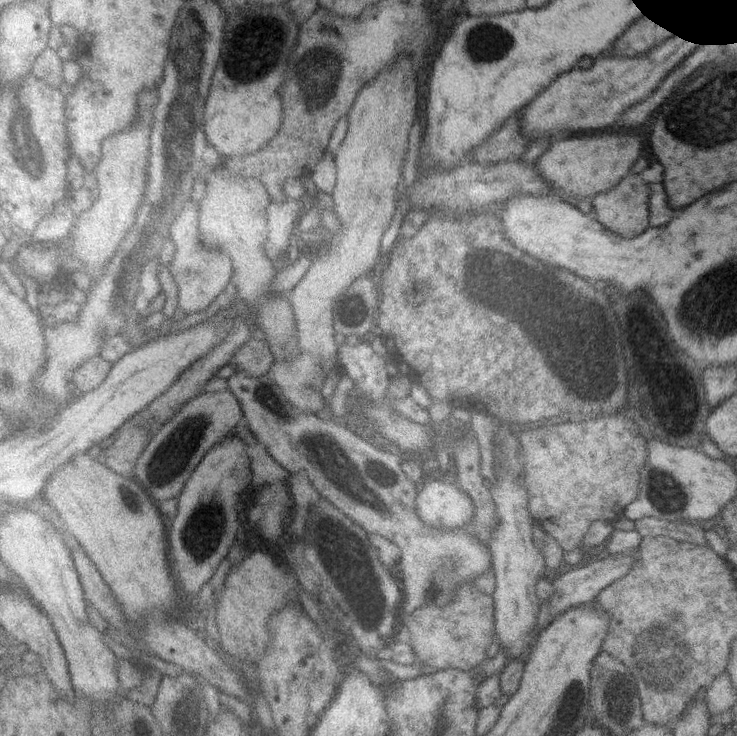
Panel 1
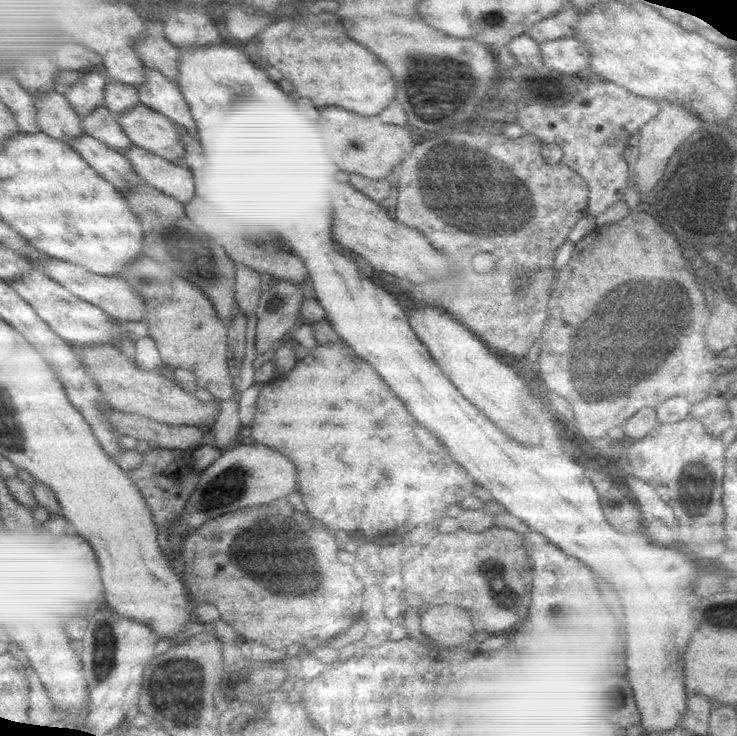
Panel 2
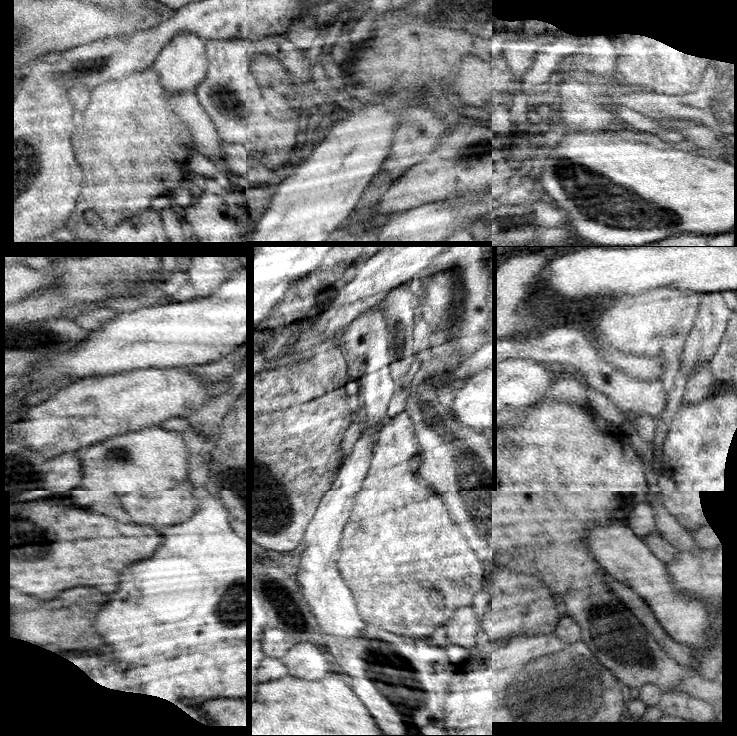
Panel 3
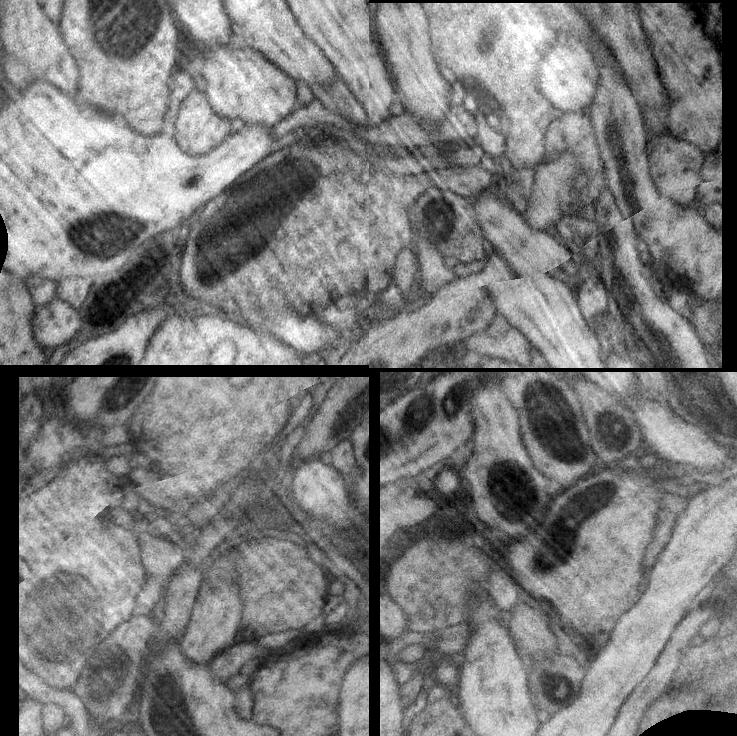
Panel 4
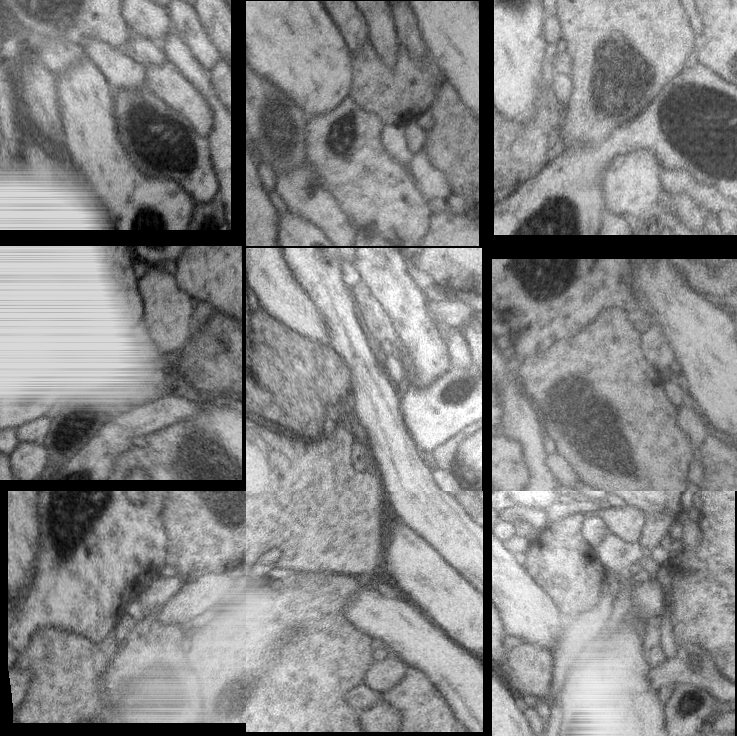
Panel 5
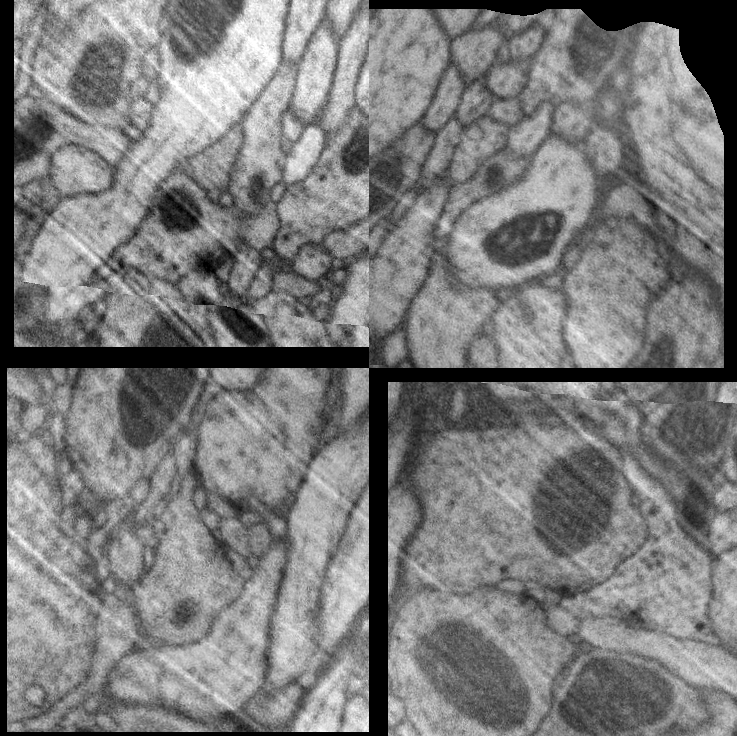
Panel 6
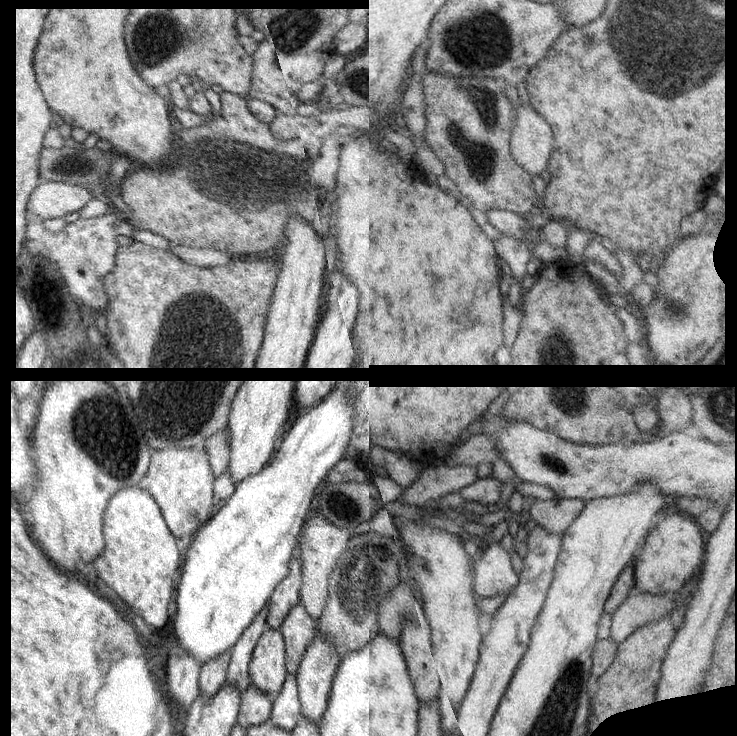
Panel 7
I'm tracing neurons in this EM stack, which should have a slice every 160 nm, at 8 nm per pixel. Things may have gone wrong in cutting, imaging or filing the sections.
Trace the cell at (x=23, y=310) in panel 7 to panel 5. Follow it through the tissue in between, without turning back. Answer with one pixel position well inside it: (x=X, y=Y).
(x=29, y=459)

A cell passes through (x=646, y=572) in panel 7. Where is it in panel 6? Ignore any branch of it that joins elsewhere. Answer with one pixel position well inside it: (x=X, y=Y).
(x=78, y=170)

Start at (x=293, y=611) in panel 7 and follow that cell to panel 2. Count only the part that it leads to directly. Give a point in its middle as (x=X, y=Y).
(x=174, y=177)

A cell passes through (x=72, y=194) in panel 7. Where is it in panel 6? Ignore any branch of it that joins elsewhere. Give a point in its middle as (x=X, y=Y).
(x=707, y=668)

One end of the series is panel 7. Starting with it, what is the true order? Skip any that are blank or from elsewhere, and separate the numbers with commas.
7, 2, 6, 5, 3, 4, 1

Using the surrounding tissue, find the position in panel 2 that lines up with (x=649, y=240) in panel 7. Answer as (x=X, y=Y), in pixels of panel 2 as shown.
(x=336, y=694)

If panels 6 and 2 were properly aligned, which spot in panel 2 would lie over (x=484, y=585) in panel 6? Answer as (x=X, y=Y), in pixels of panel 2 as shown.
(x=550, y=294)

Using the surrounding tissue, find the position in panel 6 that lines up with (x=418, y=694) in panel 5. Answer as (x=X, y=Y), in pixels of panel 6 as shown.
(x=353, y=723)

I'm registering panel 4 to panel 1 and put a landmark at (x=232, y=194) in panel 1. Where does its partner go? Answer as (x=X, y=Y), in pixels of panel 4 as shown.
(x=560, y=138)

